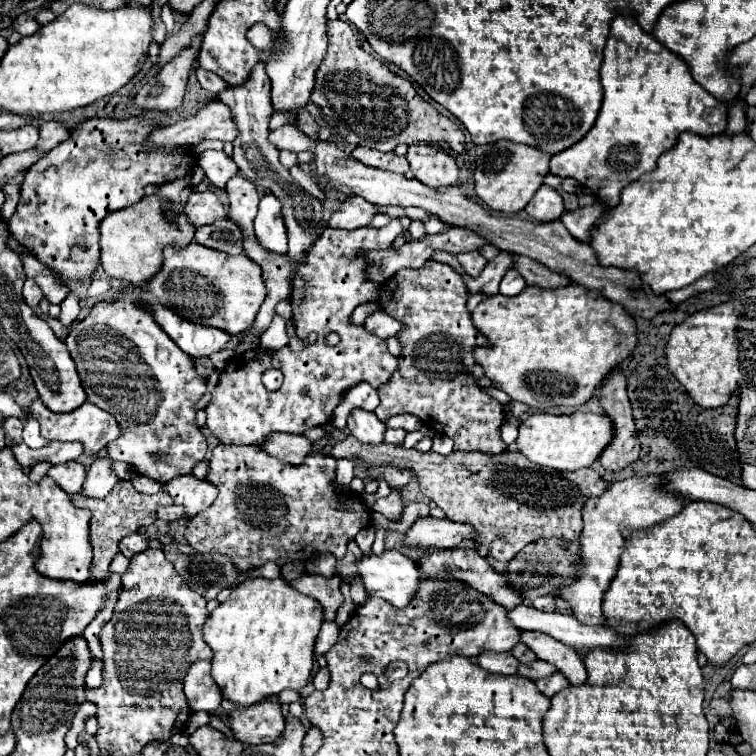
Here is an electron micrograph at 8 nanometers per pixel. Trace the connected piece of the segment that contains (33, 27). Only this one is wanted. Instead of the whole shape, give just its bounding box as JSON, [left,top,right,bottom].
[12,15,40,37]

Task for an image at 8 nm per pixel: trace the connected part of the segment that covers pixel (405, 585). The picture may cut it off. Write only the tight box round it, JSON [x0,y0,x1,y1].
[336,551,420,607]

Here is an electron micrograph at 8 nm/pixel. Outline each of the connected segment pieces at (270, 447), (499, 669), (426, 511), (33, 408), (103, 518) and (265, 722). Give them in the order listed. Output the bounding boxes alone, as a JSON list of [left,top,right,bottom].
[[260,435,314,465],[478,651,518,675],[404,503,430,525],[30,399,120,457],[72,481,172,577],[230,699,284,745]]

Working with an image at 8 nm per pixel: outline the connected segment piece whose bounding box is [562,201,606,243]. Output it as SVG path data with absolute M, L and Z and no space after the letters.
M598 201L596 205L590 205L590 207L584 207L584 209L576 209L576 211L570 211L570 213L564 213L562 217L562 223L564 227L568 229L568 233L582 241L582 243L590 243L590 229L596 225L596 221L600 219L600 215L604 213L606 205L602 201Z

